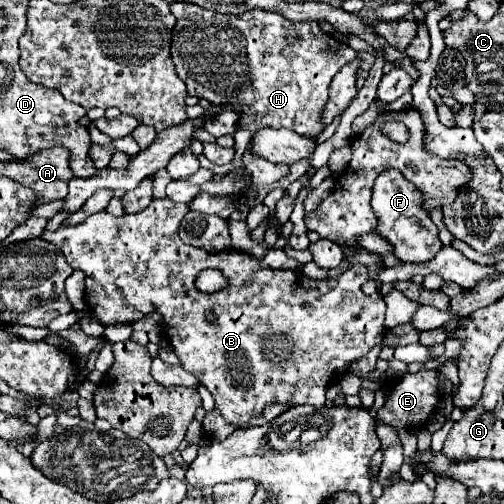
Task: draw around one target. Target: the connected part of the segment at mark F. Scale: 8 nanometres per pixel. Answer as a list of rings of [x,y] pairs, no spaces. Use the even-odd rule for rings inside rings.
[[[388,168],[384,170],[376,180],[372,188],[372,208],[378,216],[378,234],[388,238],[394,244],[394,256],[402,262],[428,262],[436,256],[436,252],[442,248],[442,242],[438,240],[438,228],[432,222],[432,218],[420,210],[422,196],[420,190],[398,170]]]

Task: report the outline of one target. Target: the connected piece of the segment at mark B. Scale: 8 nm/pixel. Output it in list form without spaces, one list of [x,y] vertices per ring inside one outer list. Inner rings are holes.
[[[164,198],[164,200],[152,200],[150,206],[138,214],[124,214],[120,218],[108,214],[108,212],[98,212],[98,214],[92,214],[90,218],[86,218],[82,224],[78,226],[62,226],[58,228],[56,232],[44,232],[42,238],[46,238],[48,242],[56,244],[68,264],[72,268],[78,268],[78,270],[84,270],[86,274],[86,302],[90,306],[90,310],[94,312],[94,316],[106,326],[106,324],[114,324],[114,322],[136,322],[140,320],[142,316],[150,314],[150,312],[158,312],[164,320],[164,334],[170,338],[170,344],[172,348],[176,350],[176,356],[180,358],[180,364],[184,366],[186,372],[194,374],[214,396],[214,402],[216,402],[216,410],[220,410],[220,414],[224,416],[224,420],[228,420],[228,424],[236,426],[236,428],[248,428],[250,422],[252,422],[252,416],[262,416],[262,410],[268,406],[268,404],[292,404],[292,406],[300,406],[300,404],[310,404],[314,408],[322,408],[324,402],[326,402],[326,388],[332,384],[334,376],[344,376],[350,368],[350,364],[362,356],[366,356],[370,352],[370,348],[378,346],[382,342],[382,332],[384,332],[384,302],[382,302],[382,296],[366,296],[362,292],[362,284],[368,280],[368,268],[364,264],[354,264],[350,266],[348,270],[344,270],[340,276],[336,278],[326,278],[326,280],[310,280],[298,272],[298,270],[272,270],[272,268],[256,268],[256,258],[254,256],[248,256],[244,252],[238,252],[238,250],[224,250],[220,254],[208,254],[204,252],[202,248],[194,248],[194,246],[188,246],[184,244],[180,238],[178,238],[178,228],[180,228],[180,222],[182,218],[186,216],[190,208],[186,204],[174,204],[172,200]],[[204,268],[216,268],[220,270],[226,280],[230,280],[230,284],[224,288],[224,290],[218,290],[218,292],[212,292],[212,294],[204,294],[200,292],[194,282],[198,278],[198,274],[204,270]]]

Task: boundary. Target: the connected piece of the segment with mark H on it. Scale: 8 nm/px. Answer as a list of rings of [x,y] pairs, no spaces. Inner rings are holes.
[[[174,2],[170,4],[170,10],[178,20],[172,30],[172,58],[190,96],[206,98],[216,106],[228,106],[238,112],[240,118],[236,130],[256,132],[268,126],[288,128],[308,138],[316,138],[324,130],[322,112],[328,102],[328,86],[338,68],[357,57],[356,50],[326,34],[314,20],[292,22],[280,14],[264,10],[250,10],[240,16],[232,16],[204,10],[202,6],[188,2]]]

